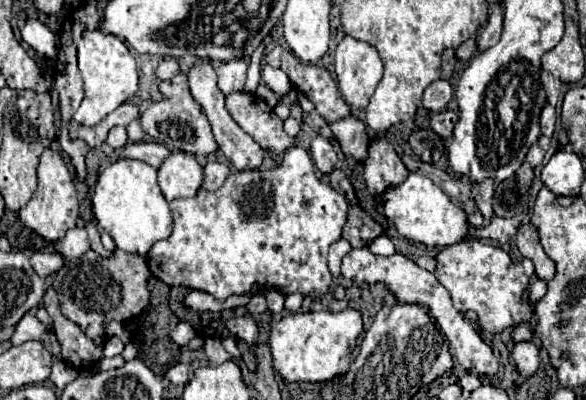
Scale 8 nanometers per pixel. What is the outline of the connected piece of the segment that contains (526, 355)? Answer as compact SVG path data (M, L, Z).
M516 342L512 350L512 358L520 372L518 384L524 382L528 376L532 376L538 370L538 348L534 342Z

